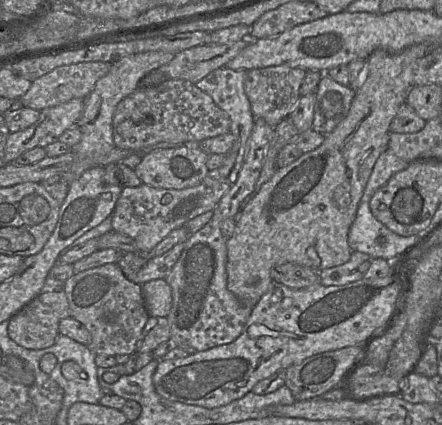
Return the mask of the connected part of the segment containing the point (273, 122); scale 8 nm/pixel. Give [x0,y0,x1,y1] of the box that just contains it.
[244,66,306,127]

